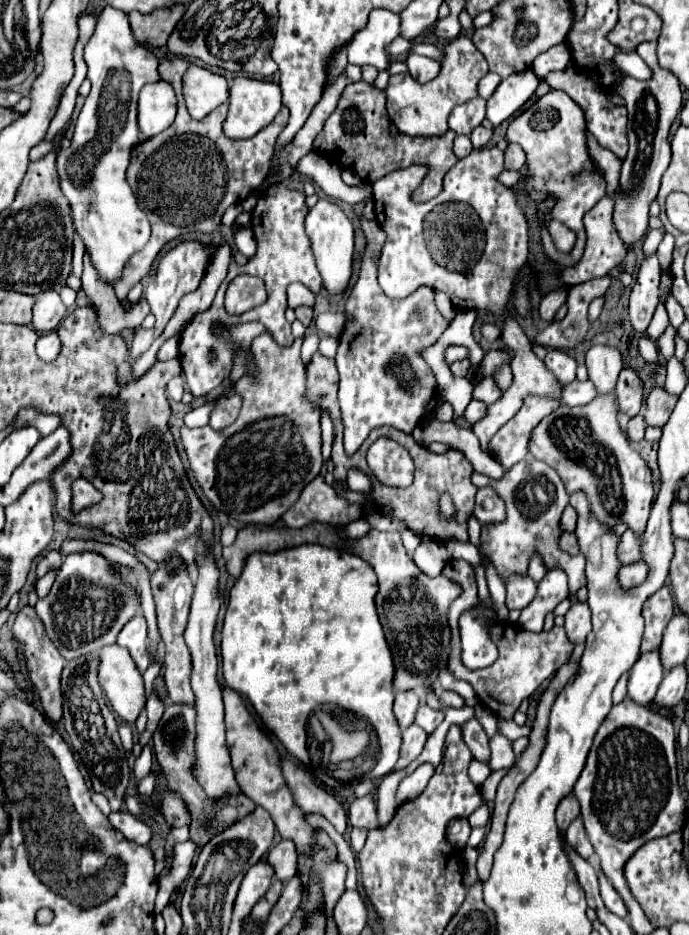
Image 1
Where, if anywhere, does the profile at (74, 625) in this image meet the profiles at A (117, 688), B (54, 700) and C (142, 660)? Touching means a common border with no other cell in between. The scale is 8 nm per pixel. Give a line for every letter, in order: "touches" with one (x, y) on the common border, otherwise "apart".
A: touches (104, 646)
B: touches (48, 636)
C: touches (123, 626)

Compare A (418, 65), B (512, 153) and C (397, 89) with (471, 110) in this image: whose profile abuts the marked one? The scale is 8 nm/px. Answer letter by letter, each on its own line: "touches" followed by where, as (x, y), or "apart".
A: apart
B: apart
C: touches (456, 106)

